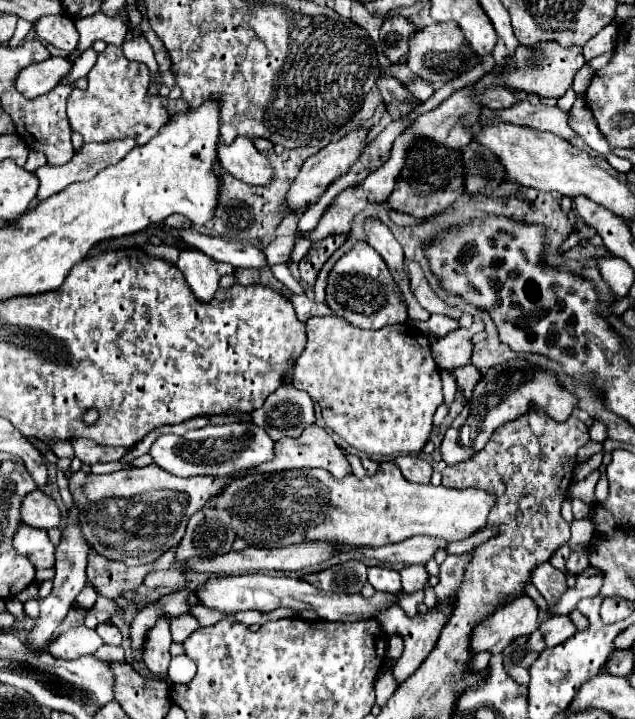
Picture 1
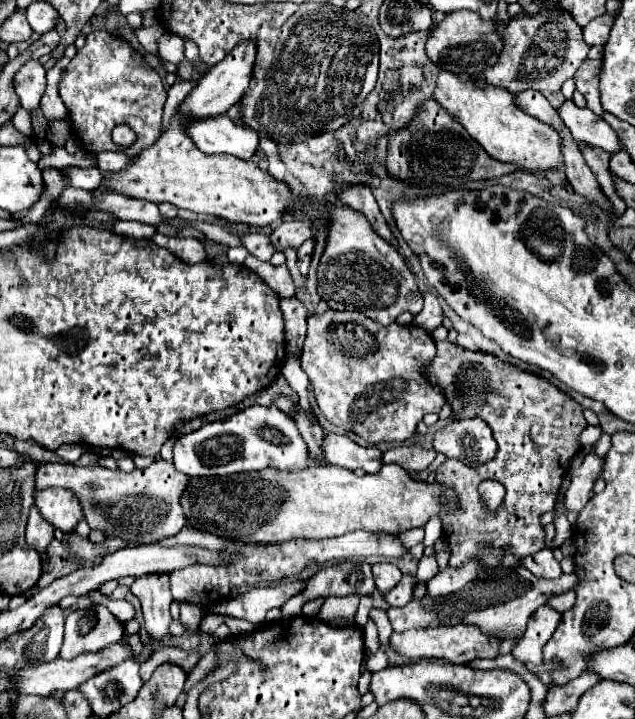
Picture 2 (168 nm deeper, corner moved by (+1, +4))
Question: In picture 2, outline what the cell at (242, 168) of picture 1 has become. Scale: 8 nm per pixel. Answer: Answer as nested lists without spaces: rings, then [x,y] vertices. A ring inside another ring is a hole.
[[[228,116],[194,120],[186,126],[186,132],[204,154],[230,154],[250,160],[258,150],[258,134]]]

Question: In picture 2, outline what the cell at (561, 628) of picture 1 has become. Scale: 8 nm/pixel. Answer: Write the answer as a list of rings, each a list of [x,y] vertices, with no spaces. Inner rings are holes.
[[[550,606],[538,608],[530,616],[524,638],[512,650],[512,656],[522,662],[540,664],[542,662],[542,648],[552,638],[552,632],[556,632],[558,624],[560,624],[560,612],[556,612]]]

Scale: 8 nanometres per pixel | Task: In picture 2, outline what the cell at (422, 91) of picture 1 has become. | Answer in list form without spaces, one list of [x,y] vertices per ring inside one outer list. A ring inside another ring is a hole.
[[[440,72],[436,90],[432,96],[452,116],[462,122],[468,134],[500,162],[518,164],[520,170],[532,174],[546,174],[548,170],[564,170],[564,158],[560,156],[560,136],[548,128],[548,124],[536,120],[524,110],[514,106],[514,94],[502,88],[476,88],[472,78],[458,78],[450,72]]]

